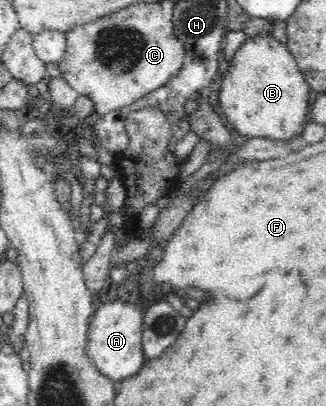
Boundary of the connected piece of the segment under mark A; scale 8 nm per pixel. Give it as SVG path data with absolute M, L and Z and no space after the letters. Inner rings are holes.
M112 300L106 304L97 303L95 313L91 319L88 331L88 357L93 361L93 366L112 381L122 381L136 375L142 365L148 360L143 351L143 317L142 311L136 304Z

